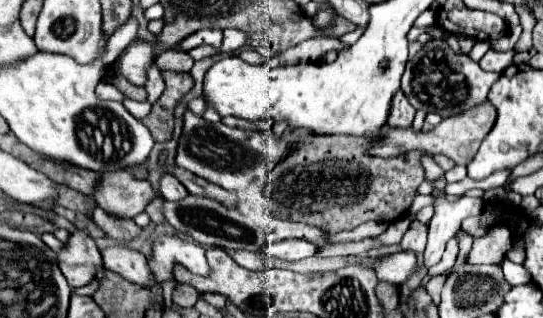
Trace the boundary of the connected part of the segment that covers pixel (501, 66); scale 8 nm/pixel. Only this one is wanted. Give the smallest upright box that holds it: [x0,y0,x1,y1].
[479,50,513,72]

